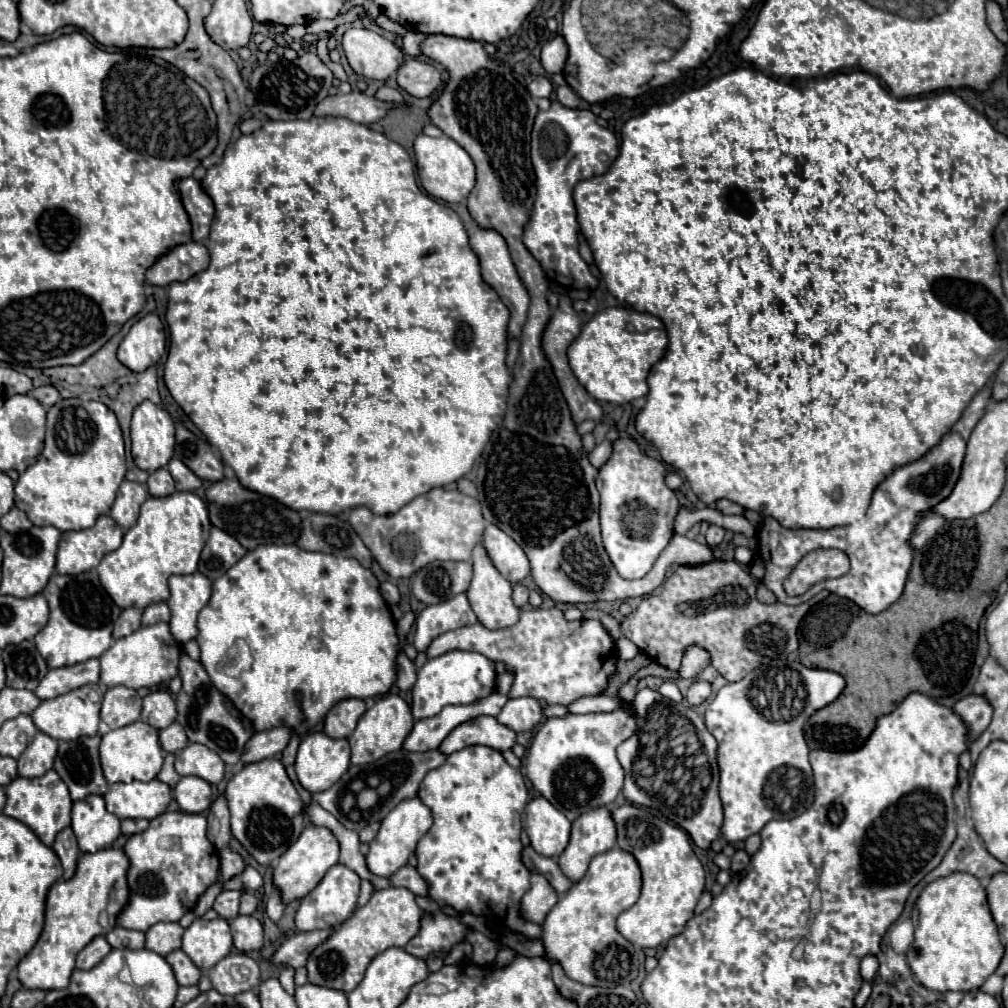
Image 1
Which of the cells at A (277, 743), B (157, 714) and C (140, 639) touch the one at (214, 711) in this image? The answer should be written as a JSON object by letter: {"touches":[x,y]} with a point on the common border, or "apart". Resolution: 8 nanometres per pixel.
{"A":{"touches":[244,748]},"B":{"touches":[175,707]},"C":{"touches":[178,661]}}

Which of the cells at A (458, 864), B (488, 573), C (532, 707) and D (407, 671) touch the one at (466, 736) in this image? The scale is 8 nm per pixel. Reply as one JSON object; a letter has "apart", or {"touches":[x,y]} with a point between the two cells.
{"A":{"touches":[476,744]},"B":"apart","C":{"touches":[505,726]},"D":"apart"}

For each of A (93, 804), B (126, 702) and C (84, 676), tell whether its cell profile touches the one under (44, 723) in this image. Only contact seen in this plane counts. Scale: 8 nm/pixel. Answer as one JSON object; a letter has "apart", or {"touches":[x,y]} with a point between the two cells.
{"A":"apart","B":{"touches":[100,707]},"C":{"touches":[70,690]}}

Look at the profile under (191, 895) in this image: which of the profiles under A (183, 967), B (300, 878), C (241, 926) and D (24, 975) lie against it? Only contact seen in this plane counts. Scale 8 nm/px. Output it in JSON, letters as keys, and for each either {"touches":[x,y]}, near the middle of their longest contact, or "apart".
{"A":"apart","B":"apart","C":"apart","D":{"touches":[127,884]}}

